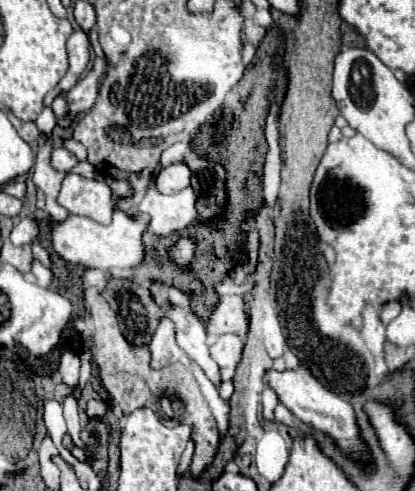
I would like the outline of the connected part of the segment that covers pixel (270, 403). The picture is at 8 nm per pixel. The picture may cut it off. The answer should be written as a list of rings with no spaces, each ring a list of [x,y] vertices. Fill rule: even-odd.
[[[266,388],[262,393],[262,407],[263,407],[263,418],[266,421],[272,421],[274,419],[274,410],[279,400],[277,395],[271,388]]]

